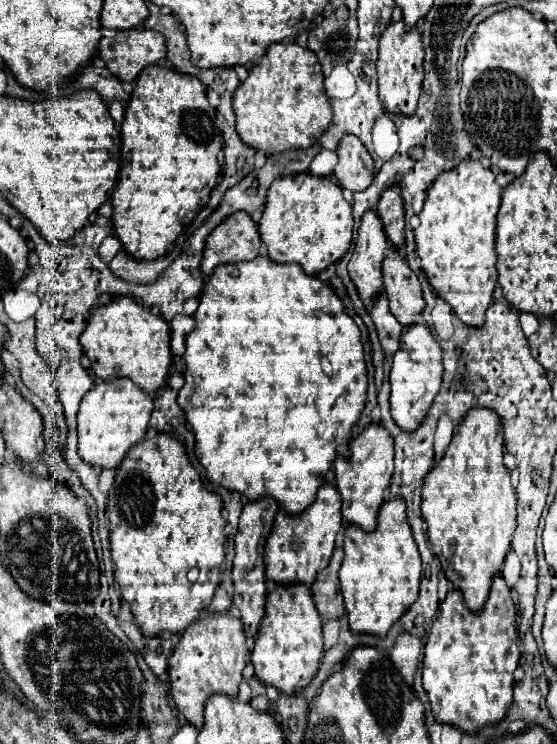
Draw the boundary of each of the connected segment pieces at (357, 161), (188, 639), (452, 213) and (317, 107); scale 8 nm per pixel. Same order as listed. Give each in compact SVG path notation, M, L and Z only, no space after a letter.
M344 136L338 146L338 166L334 178L338 186L350 192L366 190L374 180L374 160L368 154L366 146L356 136Z
M230 612L212 614L196 620L182 634L178 646L168 658L168 676L170 676L170 696L176 704L176 710L184 716L194 728L204 724L204 704L212 694L236 696L242 682L242 670L246 666L246 636L242 622Z
M464 160L454 172L438 176L432 188L426 194L422 212L418 214L420 226L414 230L416 236L416 254L422 260L422 272L426 274L430 286L436 294L450 304L454 314L472 328L480 328L486 320L486 310L494 302L492 294L496 288L496 214L500 208L502 188L496 184L494 172L484 168L478 160Z
M296 42L272 44L238 86L234 94L234 114L240 140L254 150L276 154L316 144L332 122L332 108L324 92L324 74L314 52Z

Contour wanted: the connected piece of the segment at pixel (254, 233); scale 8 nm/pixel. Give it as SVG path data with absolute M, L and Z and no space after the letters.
M234 212L208 236L202 272L210 276L220 264L254 260L258 256L260 244L262 240L252 218L246 212Z

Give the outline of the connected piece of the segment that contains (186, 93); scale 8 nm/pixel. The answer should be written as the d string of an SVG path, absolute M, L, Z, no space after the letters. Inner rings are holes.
M156 64L156 66L144 68L142 74L136 80L136 88L134 88L134 92L130 96L130 102L128 102L128 108L126 108L126 116L124 116L124 122L122 122L122 168L120 168L118 184L114 188L114 192L112 192L114 234L122 242L126 254L134 256L134 260L156 260L156 258L162 258L164 254L170 252L168 246L172 246L176 242L176 238L184 232L184 228L192 224L194 216L208 204L210 192L218 184L220 170L222 170L220 168L220 160L218 160L220 150L222 150L222 136L220 136L220 130L216 126L216 110L210 106L210 102L206 98L206 86L198 78L174 72L172 68L166 68L166 66L158 66Z

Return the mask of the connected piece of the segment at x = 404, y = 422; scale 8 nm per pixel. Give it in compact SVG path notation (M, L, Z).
M414 324L414 328L406 328L402 332L400 350L392 358L392 372L390 372L390 412L396 426L404 432L414 432L426 418L436 394L440 392L442 384L442 348L430 334L428 326Z

